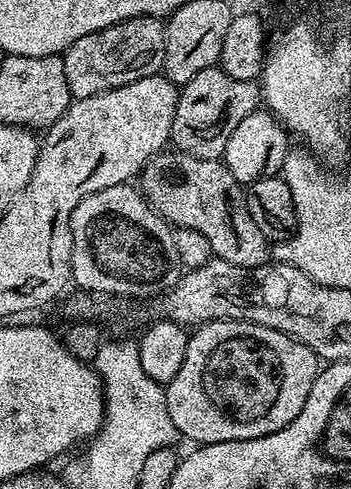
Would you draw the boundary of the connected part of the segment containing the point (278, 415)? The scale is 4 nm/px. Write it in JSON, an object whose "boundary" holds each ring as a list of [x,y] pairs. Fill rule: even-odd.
{"boundary":[[[211,320],[207,324],[200,325],[190,335],[187,358],[183,358],[183,366],[179,366],[179,374],[175,374],[175,378],[171,378],[171,382],[164,385],[167,414],[171,414],[171,422],[176,426],[178,433],[182,437],[186,436],[187,439],[194,440],[192,443],[197,446],[231,442],[232,440],[263,438],[283,430],[300,414],[307,402],[307,394],[311,394],[311,386],[317,381],[318,371],[319,357],[307,345],[301,344],[293,336],[283,334],[279,330],[271,330],[262,324],[252,324],[246,320]]]}

